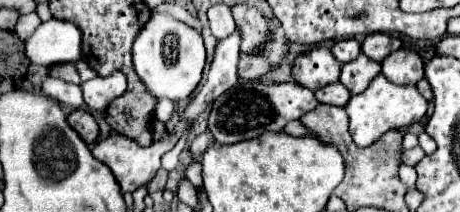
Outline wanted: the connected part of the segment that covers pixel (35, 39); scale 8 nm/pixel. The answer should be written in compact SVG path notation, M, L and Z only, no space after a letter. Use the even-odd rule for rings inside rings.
M71 21L41 23L25 41L25 55L33 65L73 63L81 59L81 29Z

